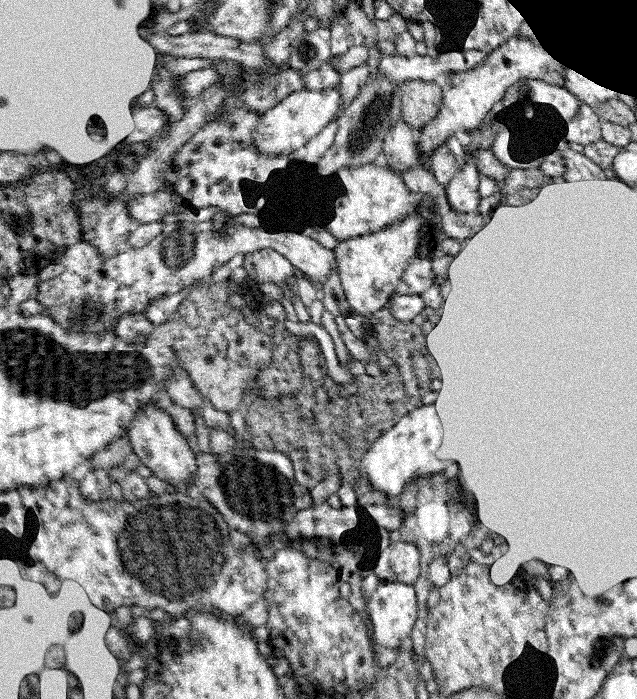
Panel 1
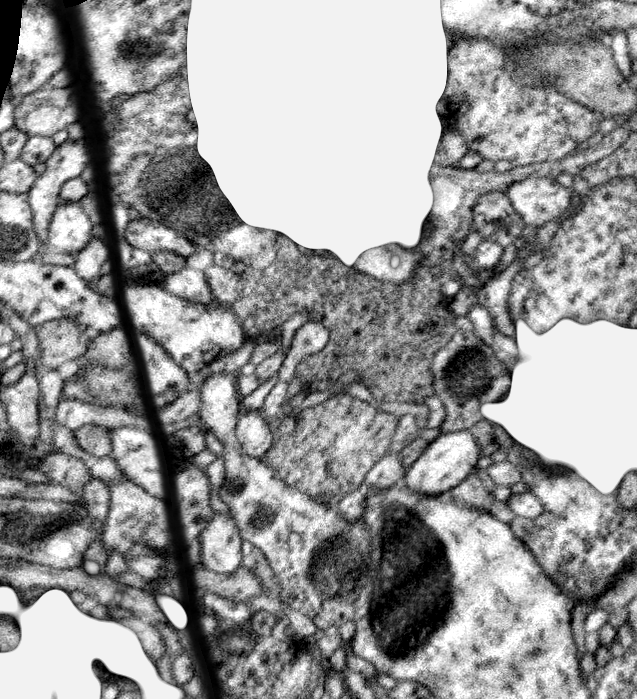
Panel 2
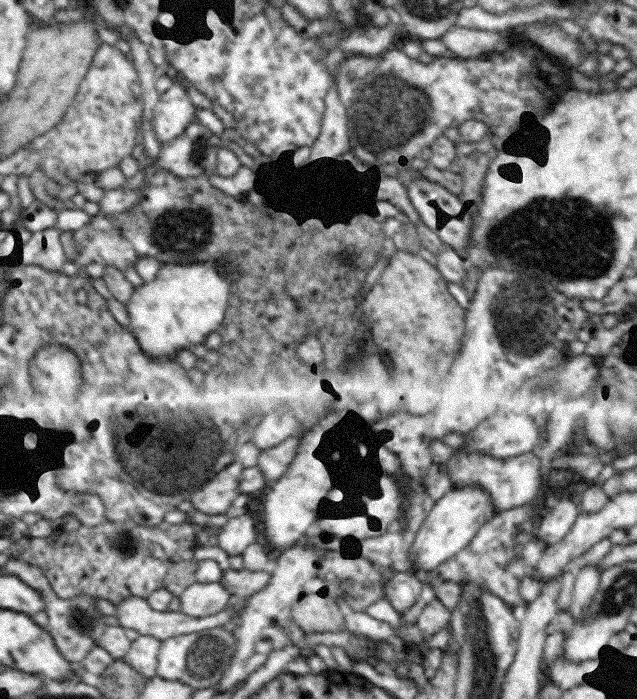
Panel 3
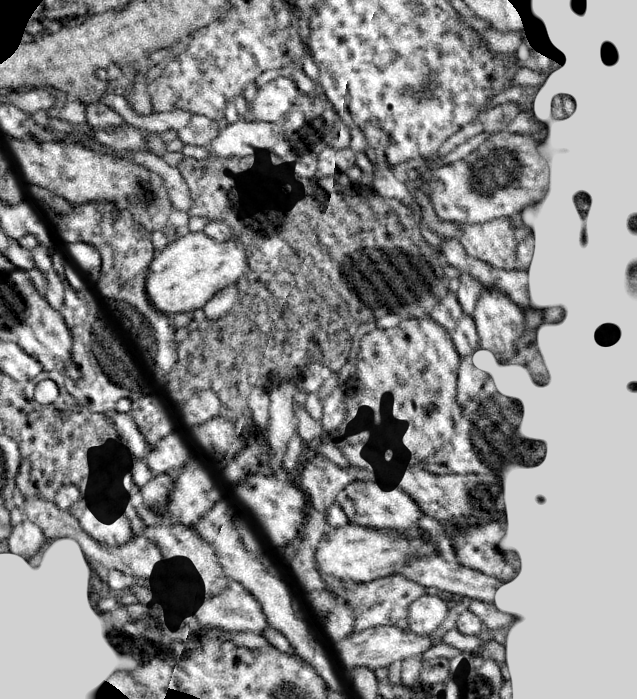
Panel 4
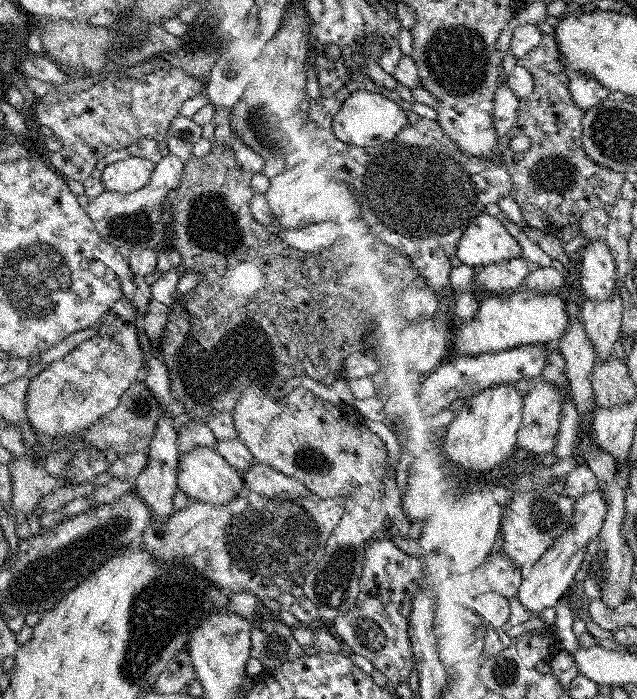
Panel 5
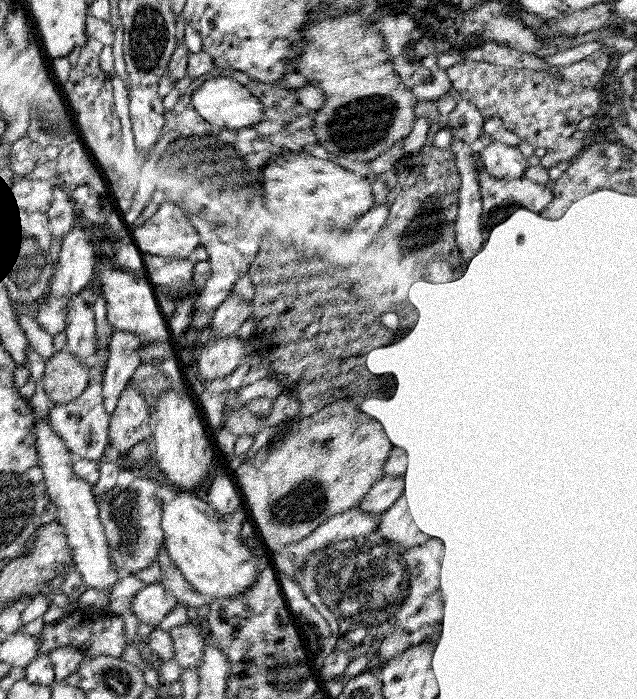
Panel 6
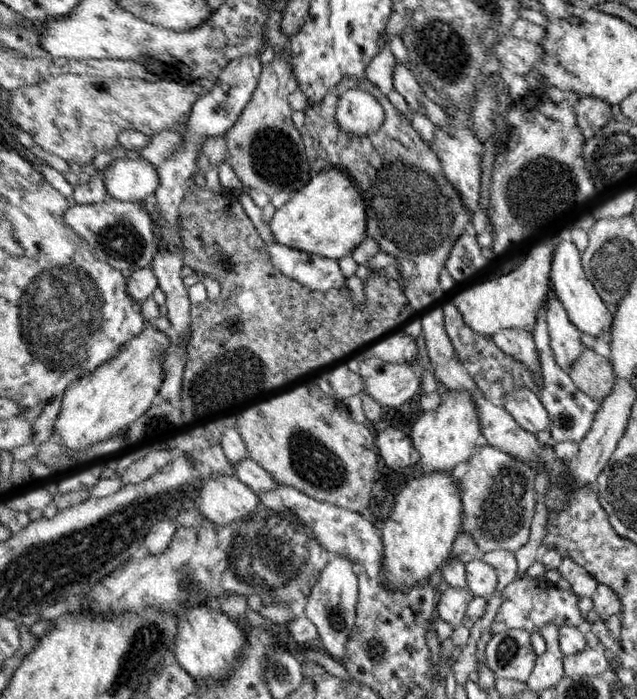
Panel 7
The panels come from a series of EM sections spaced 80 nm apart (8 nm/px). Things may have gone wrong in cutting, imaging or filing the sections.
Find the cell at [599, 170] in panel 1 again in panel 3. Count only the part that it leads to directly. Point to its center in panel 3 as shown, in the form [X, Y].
[133, 612]

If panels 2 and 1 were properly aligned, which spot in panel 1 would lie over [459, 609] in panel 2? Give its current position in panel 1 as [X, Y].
[3, 401]

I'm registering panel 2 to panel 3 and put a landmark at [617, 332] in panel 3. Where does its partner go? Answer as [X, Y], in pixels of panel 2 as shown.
[326, 668]

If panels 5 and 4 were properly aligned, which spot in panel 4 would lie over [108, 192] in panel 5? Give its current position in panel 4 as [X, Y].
[292, 95]

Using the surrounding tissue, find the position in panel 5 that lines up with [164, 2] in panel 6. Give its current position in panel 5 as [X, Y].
[433, 25]

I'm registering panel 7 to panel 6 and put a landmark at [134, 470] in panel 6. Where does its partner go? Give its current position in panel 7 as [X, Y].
[509, 445]

